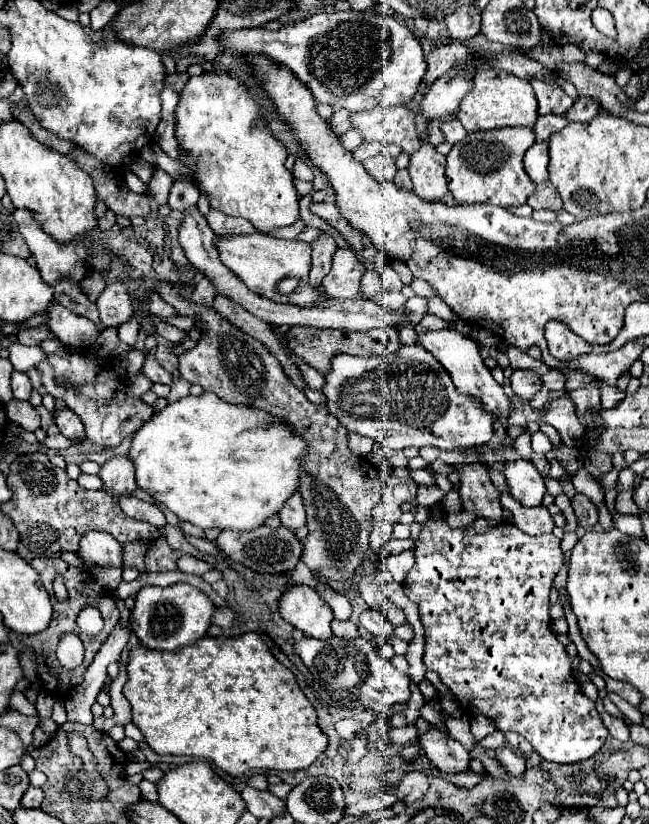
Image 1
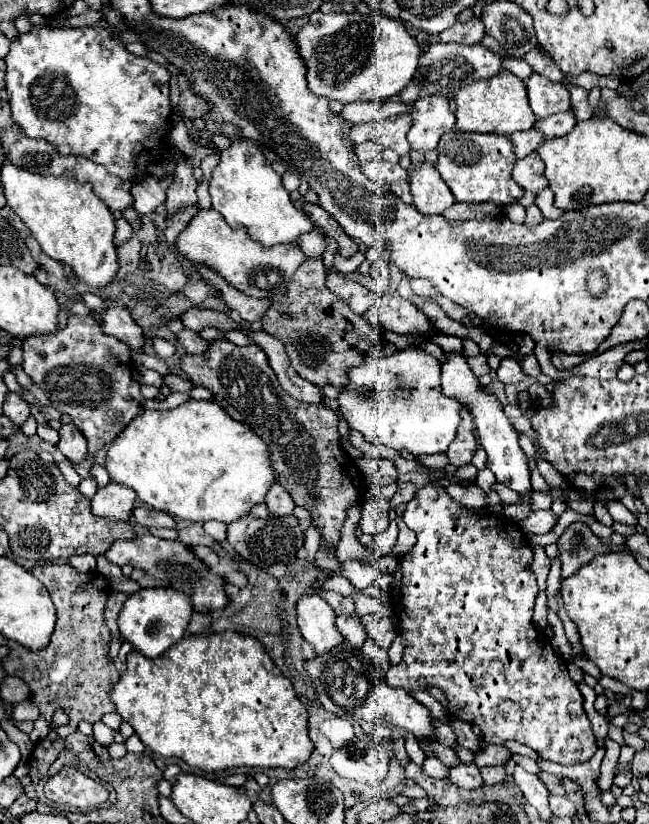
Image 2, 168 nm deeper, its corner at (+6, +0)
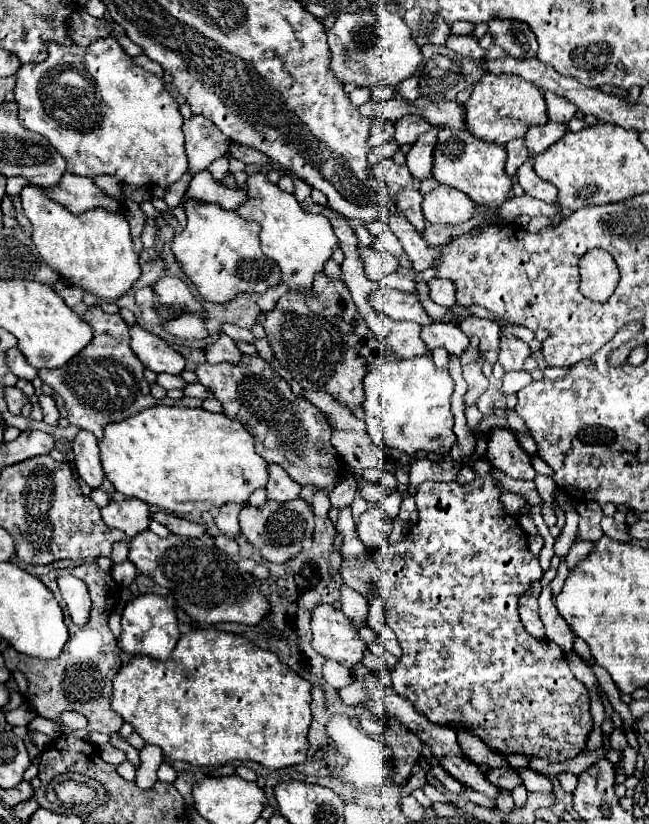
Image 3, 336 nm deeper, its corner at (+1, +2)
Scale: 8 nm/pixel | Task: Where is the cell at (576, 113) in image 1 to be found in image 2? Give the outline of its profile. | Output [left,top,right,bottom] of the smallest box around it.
[533,111,575,139]

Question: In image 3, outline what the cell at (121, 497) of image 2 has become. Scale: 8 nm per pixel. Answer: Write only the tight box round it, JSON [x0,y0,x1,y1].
[100,499,148,539]

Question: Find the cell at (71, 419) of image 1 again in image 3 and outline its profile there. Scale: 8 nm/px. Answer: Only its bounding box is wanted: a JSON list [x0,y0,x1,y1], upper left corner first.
[72,431,104,489]

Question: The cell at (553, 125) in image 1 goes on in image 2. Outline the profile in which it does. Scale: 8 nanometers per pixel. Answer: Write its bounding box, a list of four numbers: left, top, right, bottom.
[511,129,543,157]

